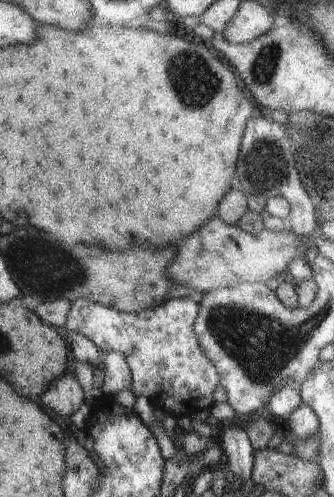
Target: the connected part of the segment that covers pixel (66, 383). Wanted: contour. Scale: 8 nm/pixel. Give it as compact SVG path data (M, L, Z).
M70 370L58 376L41 393L41 406L59 416L70 416L84 402L83 390Z

